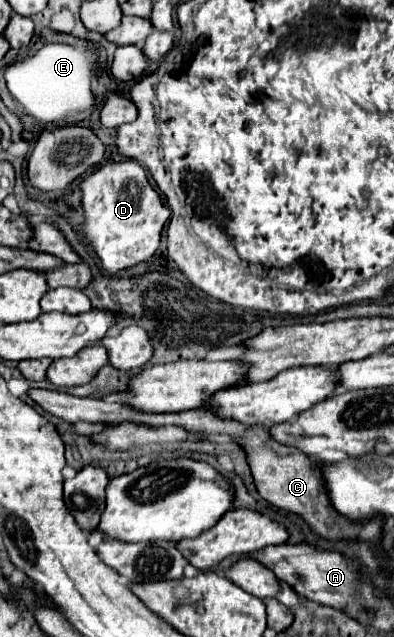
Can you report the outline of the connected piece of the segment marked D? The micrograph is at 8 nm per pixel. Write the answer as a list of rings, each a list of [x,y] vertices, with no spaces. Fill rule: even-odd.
[[[136,161],[106,163],[80,183],[84,209],[84,241],[100,259],[106,275],[146,263],[160,245],[160,233],[170,217],[156,189],[148,183],[146,171]]]

